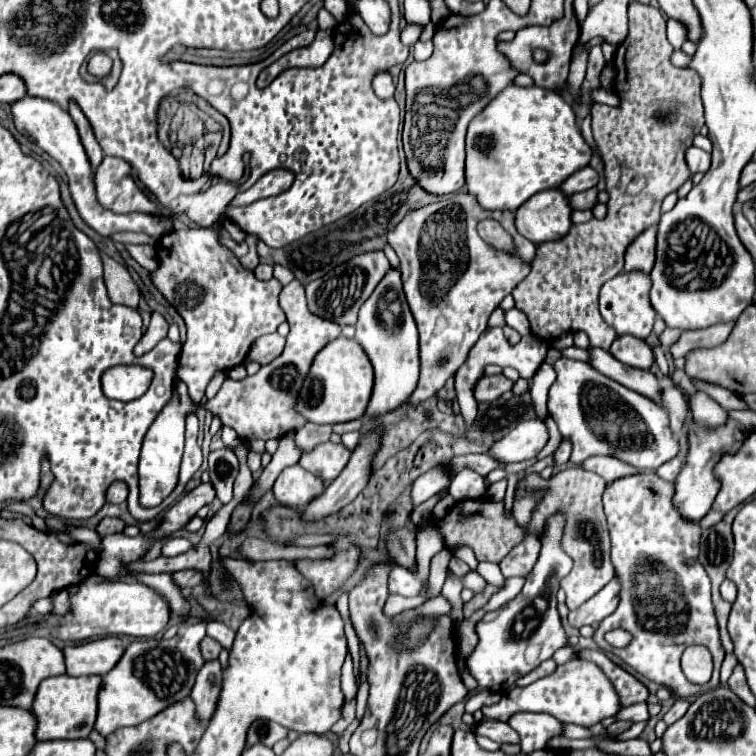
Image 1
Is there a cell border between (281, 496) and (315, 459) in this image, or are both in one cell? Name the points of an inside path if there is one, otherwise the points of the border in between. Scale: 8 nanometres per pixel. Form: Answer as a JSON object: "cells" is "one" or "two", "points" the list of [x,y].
{"cells":"two","points":[[298,464],[301,465],[301,467],[304,470],[309,471],[309,473],[312,473],[317,477],[320,477],[324,481]]}

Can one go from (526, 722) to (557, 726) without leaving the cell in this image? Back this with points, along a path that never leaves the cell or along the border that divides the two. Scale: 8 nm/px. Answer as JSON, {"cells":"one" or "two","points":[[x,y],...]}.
{"cells":"one","points":[[527,725],[539,725]]}

